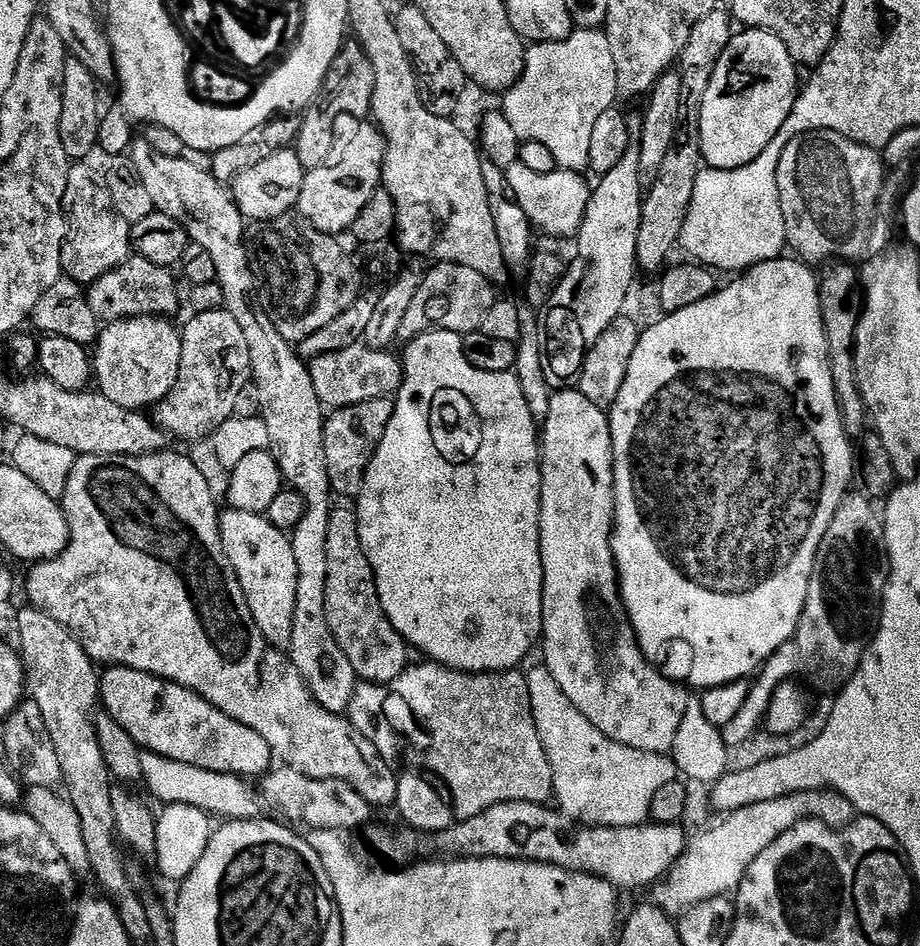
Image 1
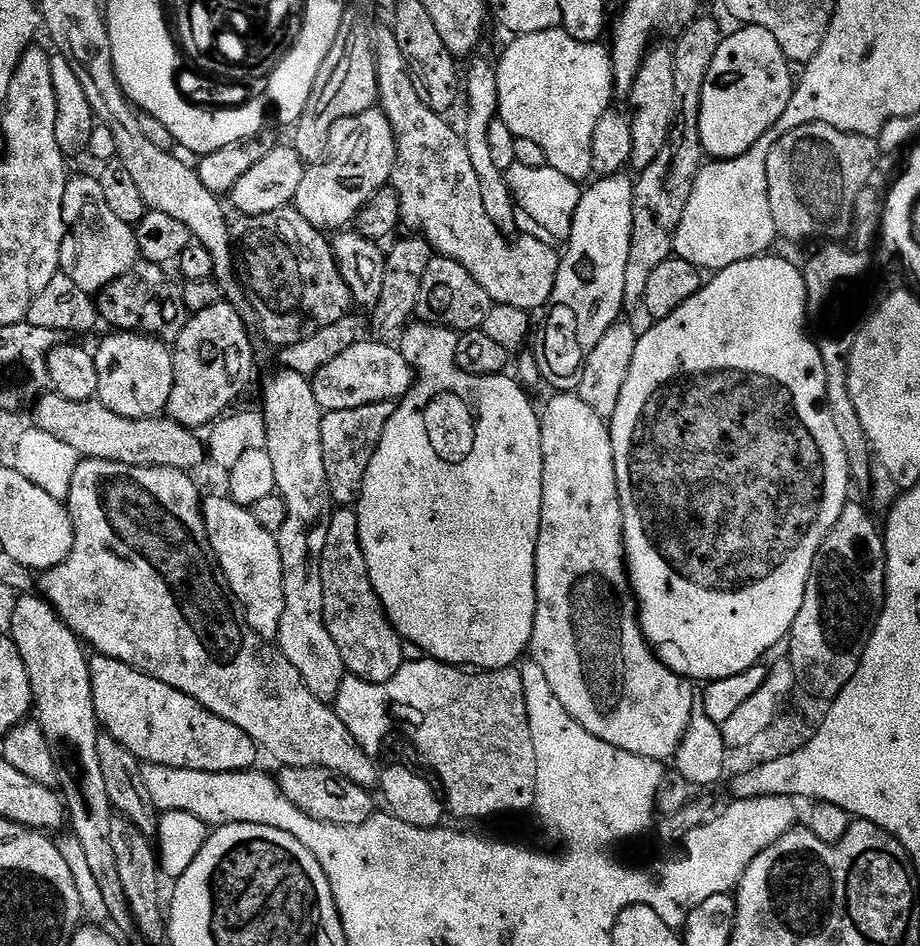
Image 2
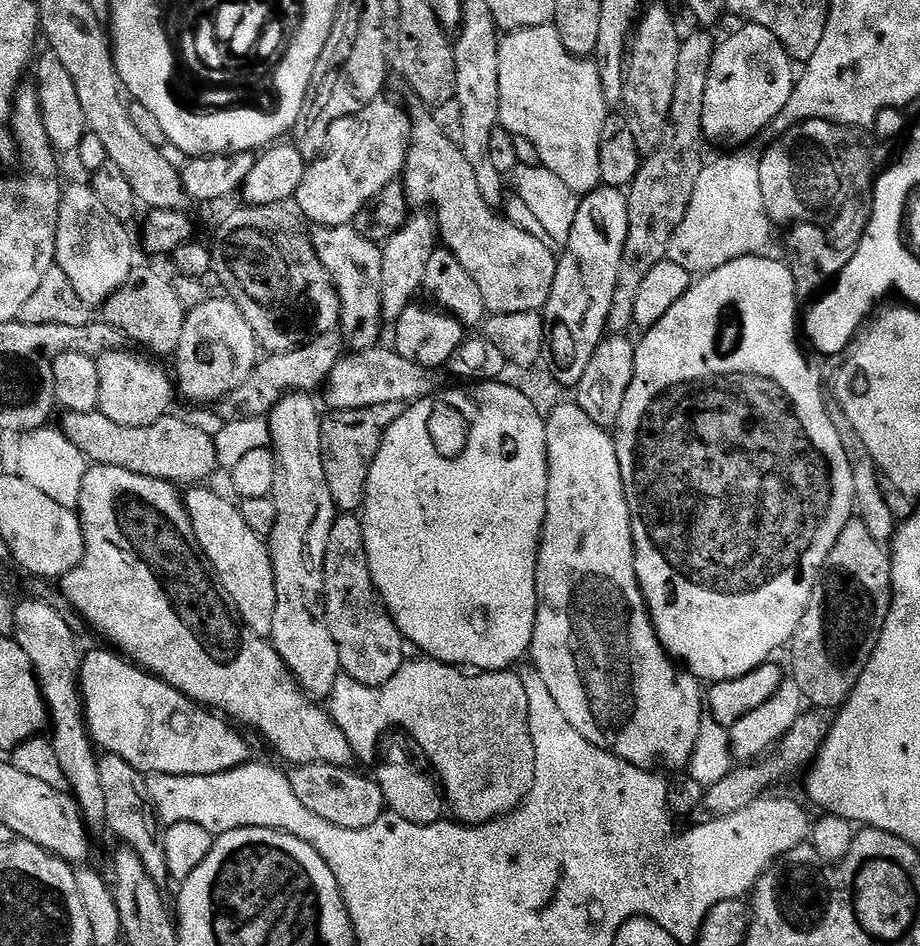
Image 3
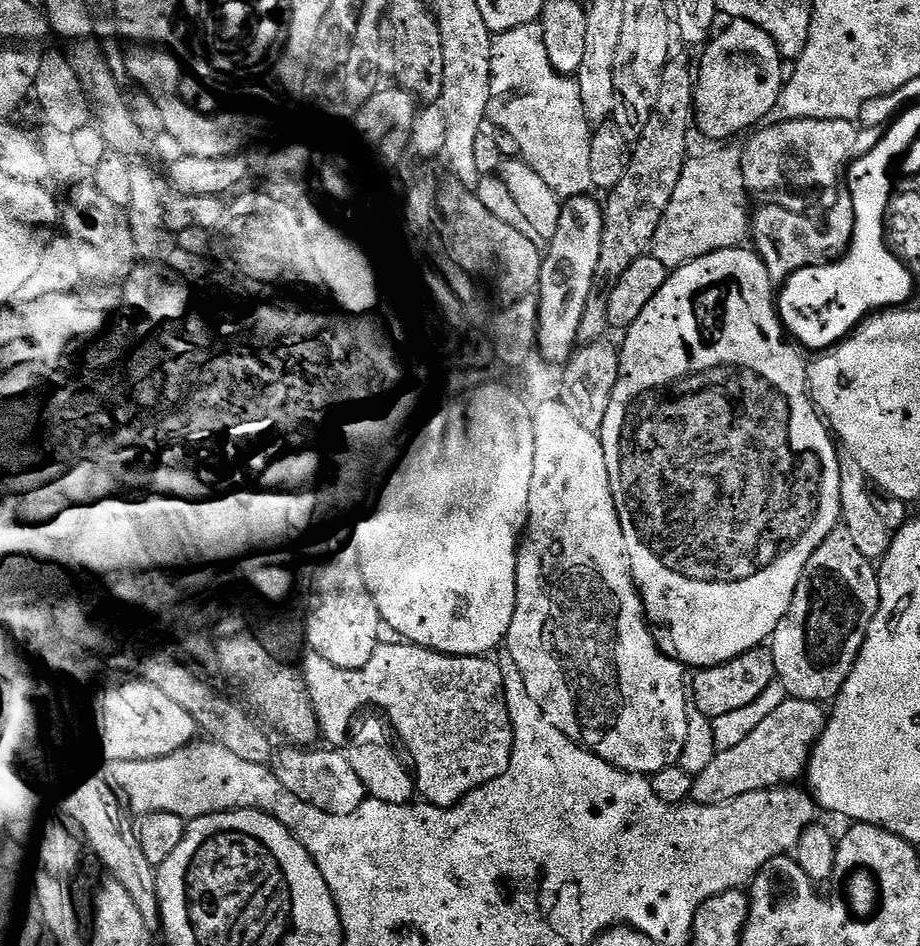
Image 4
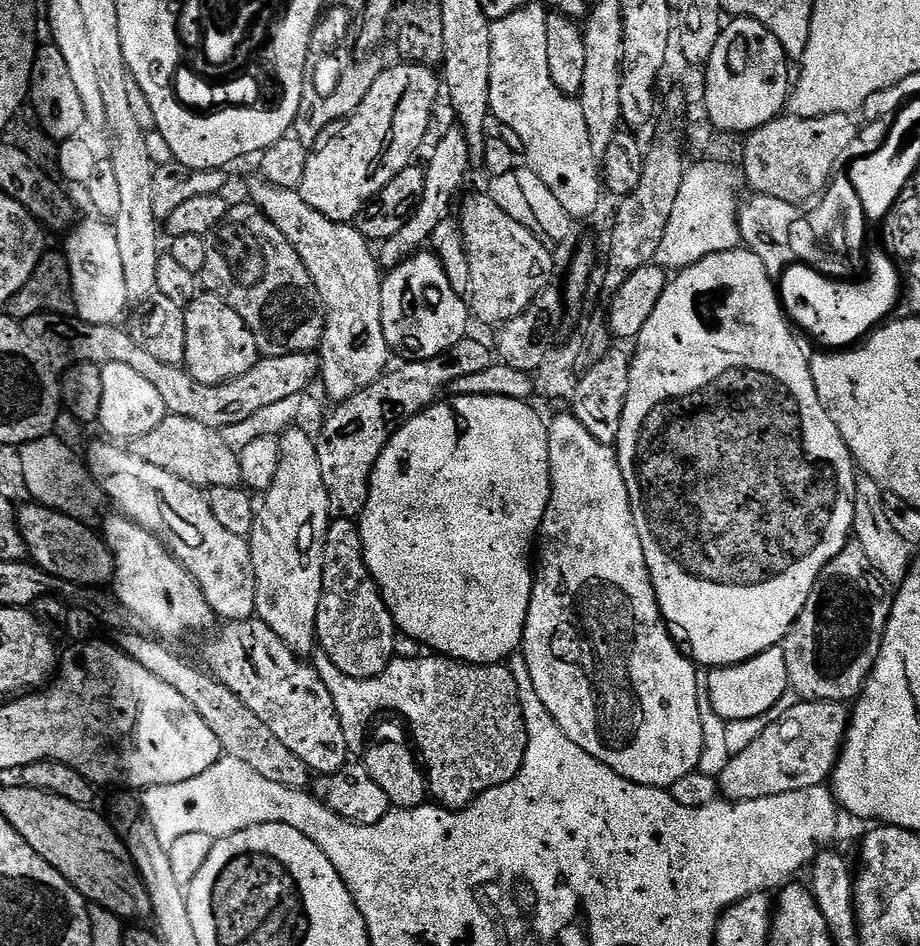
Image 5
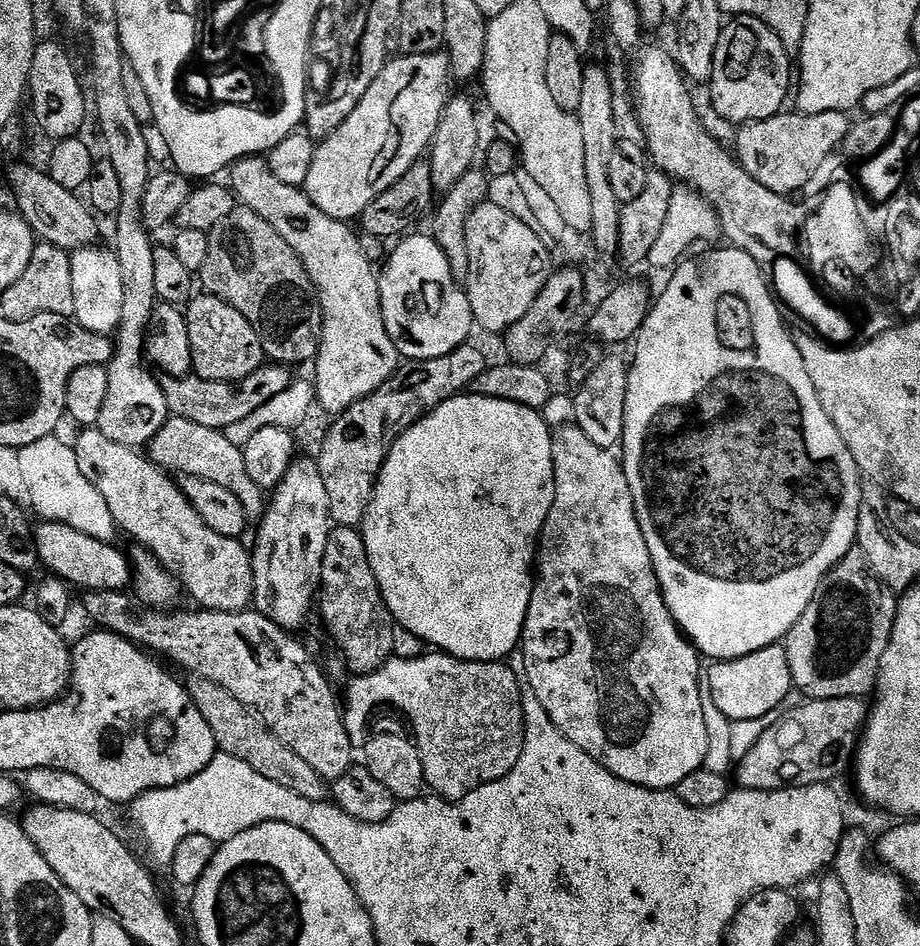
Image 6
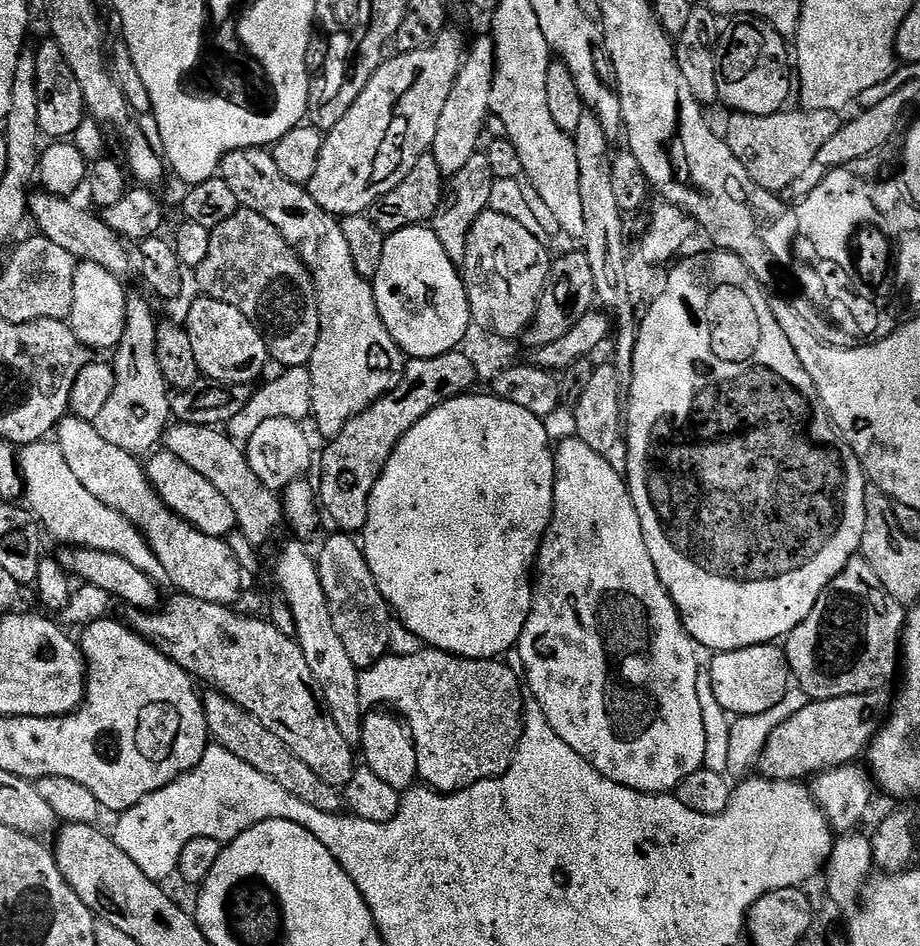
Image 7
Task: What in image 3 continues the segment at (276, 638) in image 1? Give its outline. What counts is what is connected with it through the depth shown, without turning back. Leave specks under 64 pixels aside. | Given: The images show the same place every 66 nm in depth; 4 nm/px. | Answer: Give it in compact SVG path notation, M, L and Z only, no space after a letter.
M208 486L189 487L183 497L188 517L193 523L194 534L197 535L206 558L213 564L217 578L221 580L227 594L233 598L245 626L260 636L271 637L276 605L276 583L269 545L265 537L254 534L254 530L246 526L246 518L242 518L235 503L232 505L226 497L204 487Z

